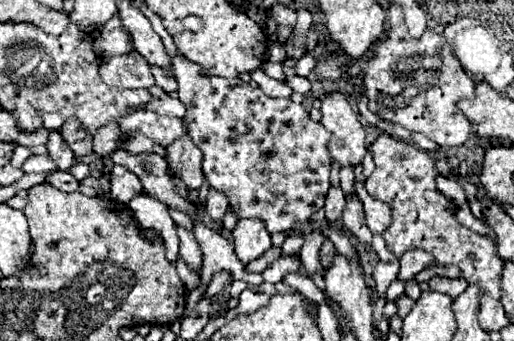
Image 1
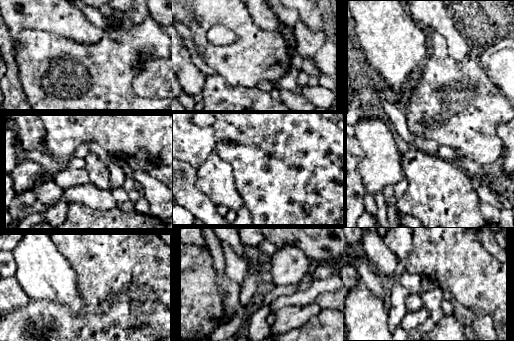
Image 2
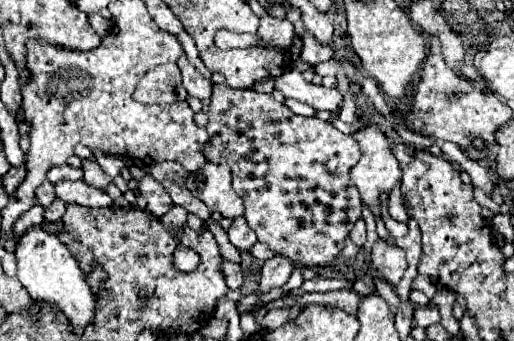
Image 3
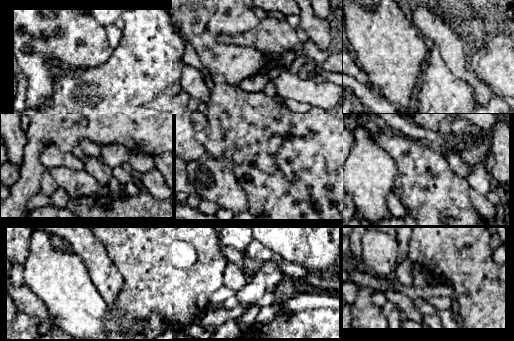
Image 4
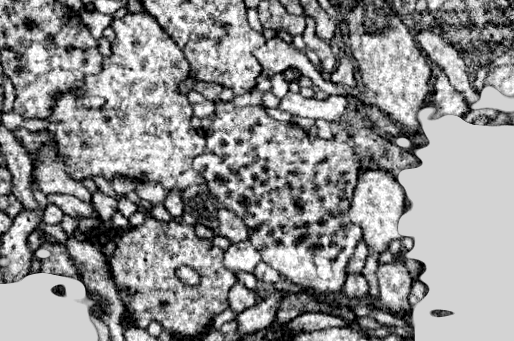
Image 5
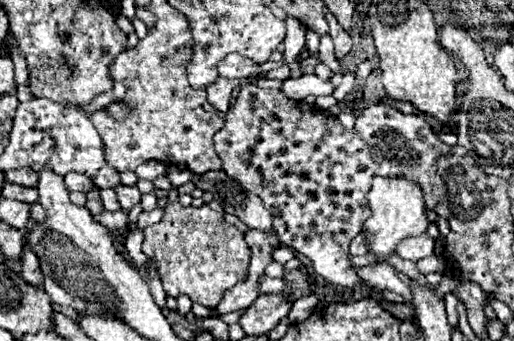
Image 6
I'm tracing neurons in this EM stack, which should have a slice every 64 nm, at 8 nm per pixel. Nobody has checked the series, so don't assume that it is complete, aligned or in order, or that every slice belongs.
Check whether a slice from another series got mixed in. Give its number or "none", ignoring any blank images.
none

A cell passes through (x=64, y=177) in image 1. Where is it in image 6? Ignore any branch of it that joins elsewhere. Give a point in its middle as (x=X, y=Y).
(x=77, y=182)

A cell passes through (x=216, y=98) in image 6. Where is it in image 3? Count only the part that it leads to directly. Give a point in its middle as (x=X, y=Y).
(x=199, y=87)

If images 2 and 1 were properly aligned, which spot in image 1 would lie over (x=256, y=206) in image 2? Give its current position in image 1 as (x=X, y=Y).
(x=225, y=192)

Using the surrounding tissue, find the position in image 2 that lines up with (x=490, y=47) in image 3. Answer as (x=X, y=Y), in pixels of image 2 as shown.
(x=495, y=47)

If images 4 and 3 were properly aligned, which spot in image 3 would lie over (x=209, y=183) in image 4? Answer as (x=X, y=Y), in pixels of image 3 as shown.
(x=205, y=192)

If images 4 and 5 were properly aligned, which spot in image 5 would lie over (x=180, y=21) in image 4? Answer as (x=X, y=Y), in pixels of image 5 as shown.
(x=185, y=38)

